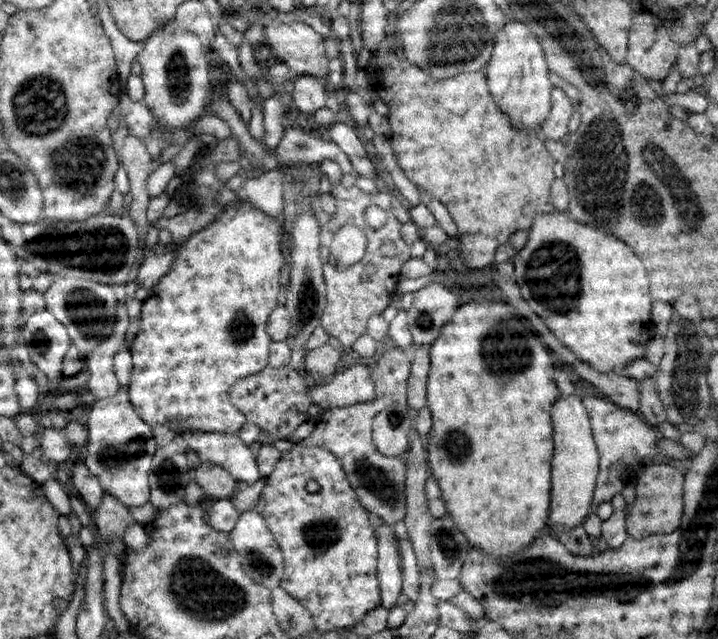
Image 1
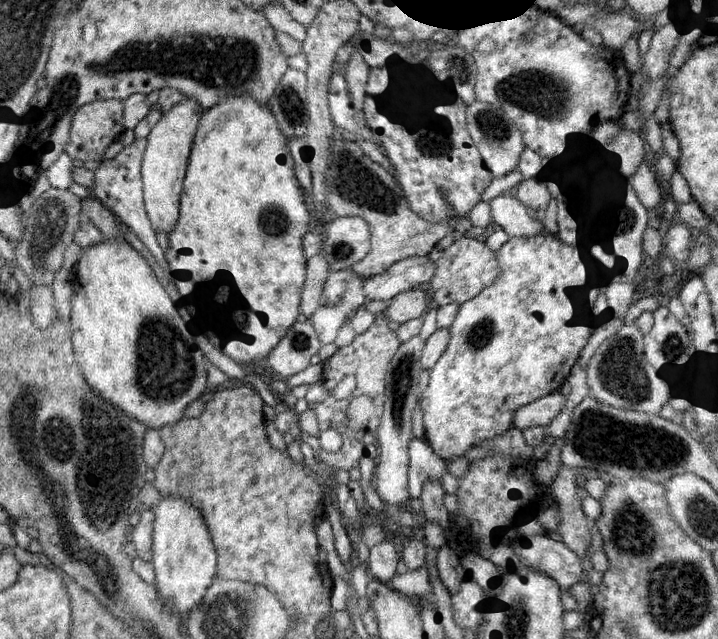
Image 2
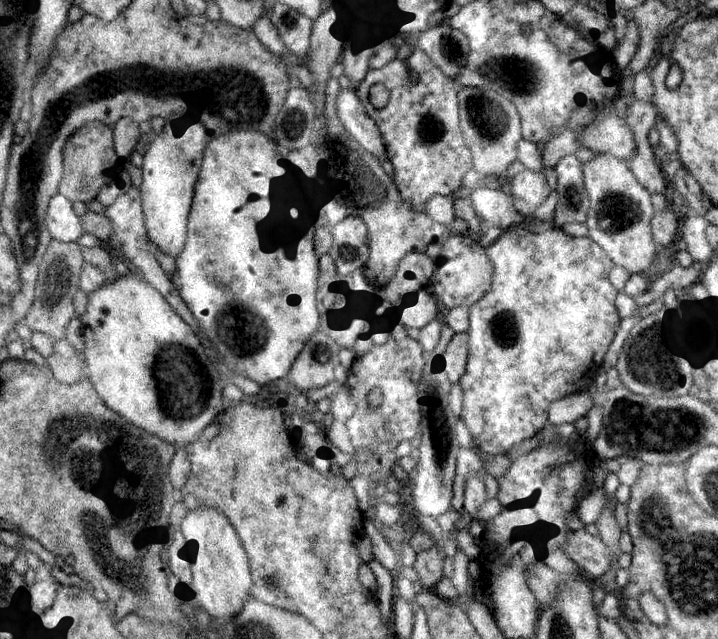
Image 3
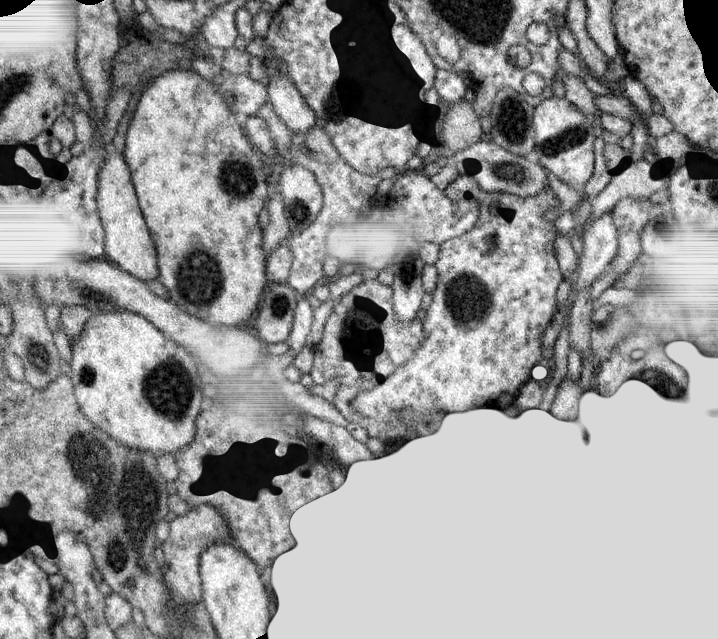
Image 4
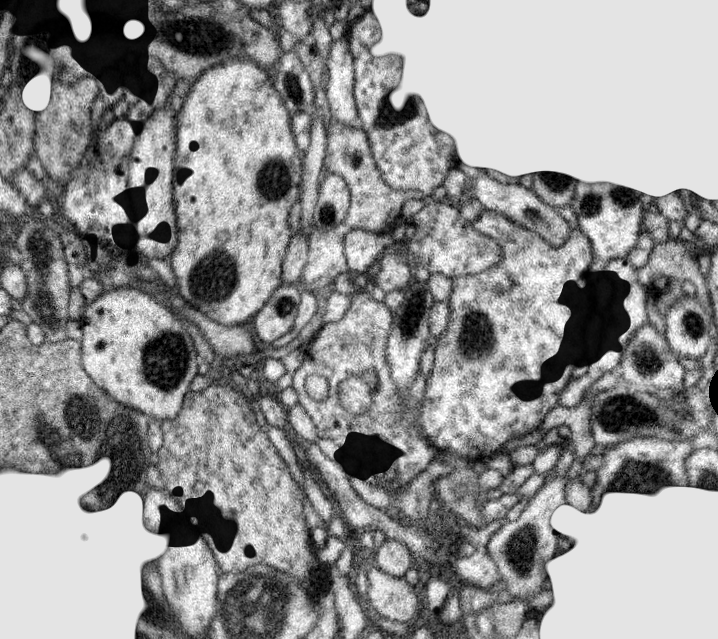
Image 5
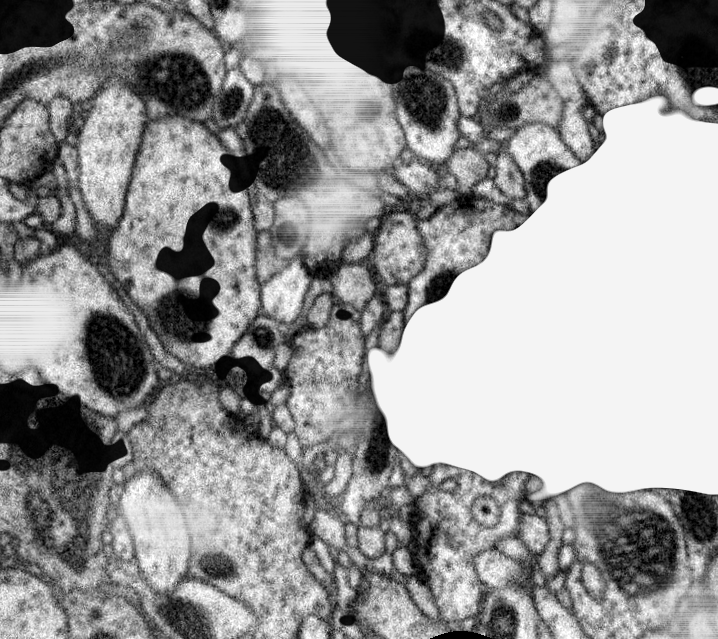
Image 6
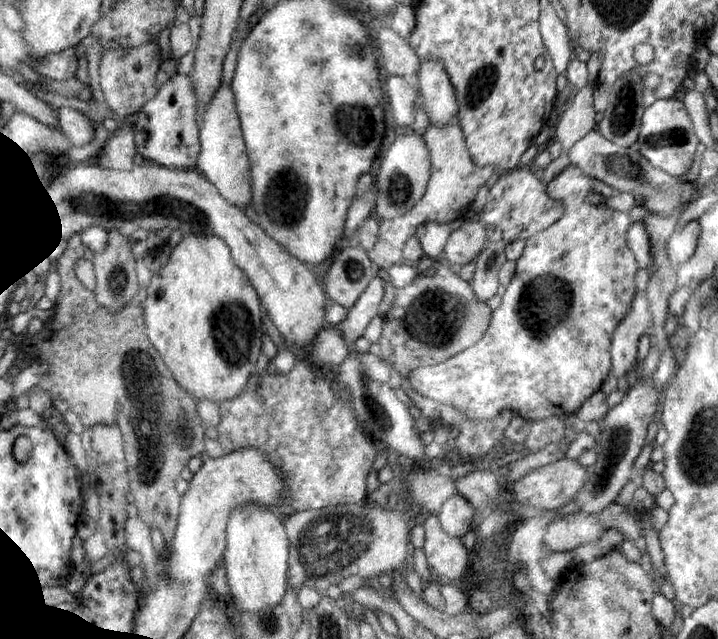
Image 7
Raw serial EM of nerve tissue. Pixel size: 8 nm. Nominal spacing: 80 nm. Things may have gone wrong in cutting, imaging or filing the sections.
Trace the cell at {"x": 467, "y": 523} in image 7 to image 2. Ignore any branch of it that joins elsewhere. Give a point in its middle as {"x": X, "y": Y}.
{"x": 382, "y": 563}

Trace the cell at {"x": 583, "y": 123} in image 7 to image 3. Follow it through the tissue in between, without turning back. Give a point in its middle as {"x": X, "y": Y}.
{"x": 531, "y": 186}

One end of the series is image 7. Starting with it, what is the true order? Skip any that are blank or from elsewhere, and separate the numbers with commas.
7, 4, 5, 1, 2, 3, 6

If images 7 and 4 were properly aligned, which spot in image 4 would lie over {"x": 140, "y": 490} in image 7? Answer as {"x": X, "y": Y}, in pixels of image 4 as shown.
{"x": 112, "y": 572}

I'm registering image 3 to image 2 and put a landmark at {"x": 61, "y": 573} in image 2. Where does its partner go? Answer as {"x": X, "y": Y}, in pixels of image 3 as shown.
{"x": 101, "y": 597}

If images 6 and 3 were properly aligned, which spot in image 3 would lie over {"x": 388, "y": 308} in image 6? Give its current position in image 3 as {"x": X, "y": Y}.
{"x": 450, "y": 329}

